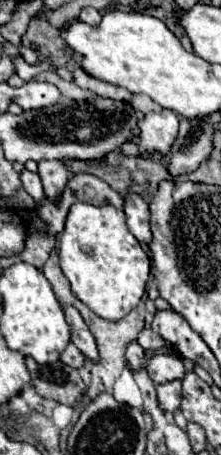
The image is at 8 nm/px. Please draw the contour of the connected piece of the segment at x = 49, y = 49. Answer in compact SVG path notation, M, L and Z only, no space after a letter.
M31 20L29 28L23 36L23 46L39 44L41 46L41 52L39 52L41 60L51 60L51 64L55 68L65 66L71 56L69 54L71 48L67 48L67 44L63 44L63 36L61 36L63 28L67 28L67 24L55 28L47 20Z

